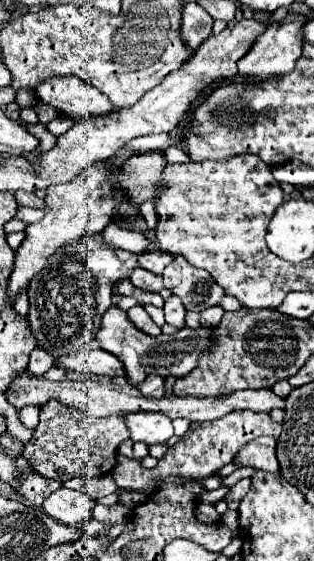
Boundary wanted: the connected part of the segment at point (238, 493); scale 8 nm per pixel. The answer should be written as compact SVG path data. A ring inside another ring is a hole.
M242 479L242 481L238 481L234 487L230 487L230 491L228 491L228 495L224 497L224 501L228 503L230 509L237 511L241 500L250 489L252 489L252 481L250 481L250 479Z

